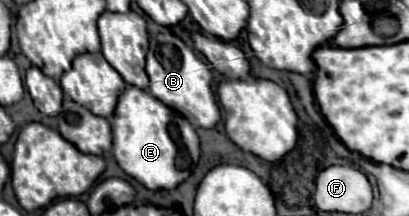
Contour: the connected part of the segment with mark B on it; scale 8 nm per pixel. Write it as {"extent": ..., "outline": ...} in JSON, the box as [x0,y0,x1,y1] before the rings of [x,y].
{"extent":[146,23,220,129],"outline":[[[148,23],[150,49],[146,55],[146,73],[150,77],[150,93],[170,109],[184,115],[194,127],[212,129],[220,121],[220,109],[212,91],[212,73],[208,65],[194,55],[194,51],[176,37],[168,27]]]}

